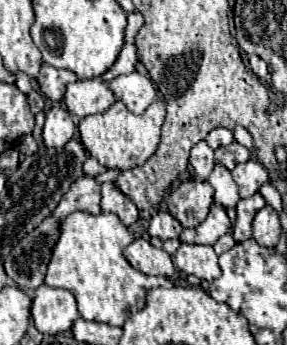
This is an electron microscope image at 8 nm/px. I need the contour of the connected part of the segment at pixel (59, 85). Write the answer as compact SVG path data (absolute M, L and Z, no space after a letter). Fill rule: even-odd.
M42 64L40 68L40 74L38 74L38 86L40 86L40 92L46 94L50 100L54 102L60 102L64 98L64 92L66 92L66 86L70 82L76 82L76 74L70 72L70 70L54 70L52 66L46 66Z

